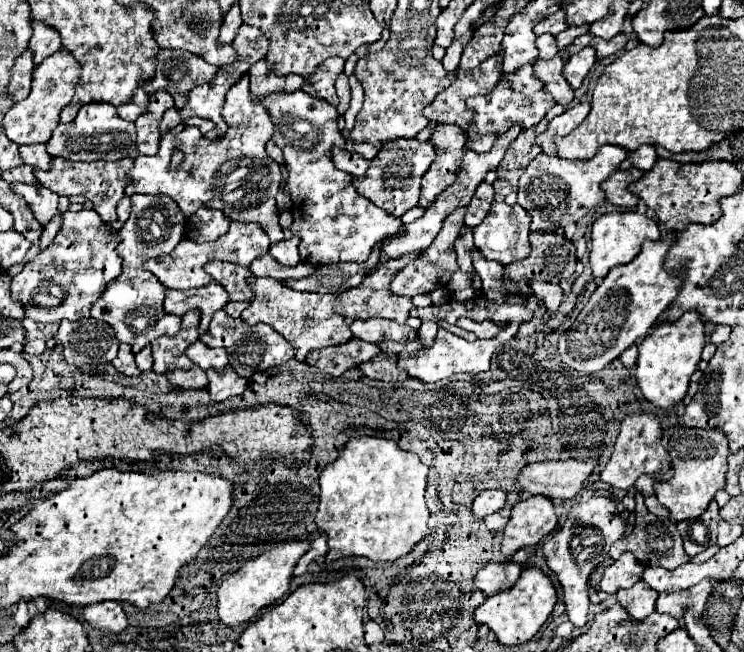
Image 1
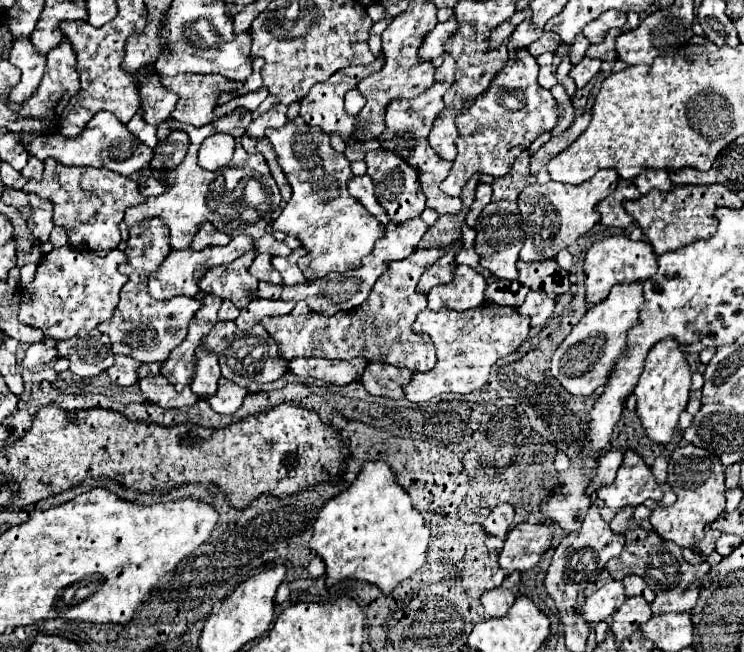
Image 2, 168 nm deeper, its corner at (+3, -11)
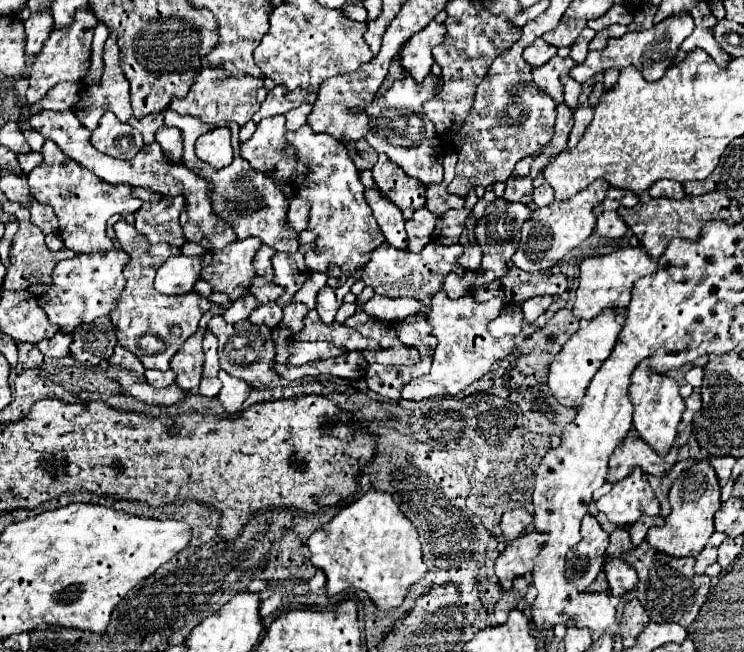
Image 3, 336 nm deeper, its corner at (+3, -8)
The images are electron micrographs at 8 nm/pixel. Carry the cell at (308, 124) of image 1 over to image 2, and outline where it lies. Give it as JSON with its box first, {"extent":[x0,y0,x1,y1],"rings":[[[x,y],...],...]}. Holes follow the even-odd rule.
{"extent":[266,115,386,281],"rings":[[[298,115],[280,129],[268,129],[266,135],[278,155],[278,163],[292,185],[292,197],[272,223],[274,229],[284,231],[300,239],[302,247],[308,251],[298,259],[298,267],[308,281],[320,279],[332,271],[348,271],[360,267],[364,255],[368,255],[374,243],[386,235],[386,229],[364,211],[362,203],[352,199],[346,189],[352,177],[350,161],[330,147],[328,133],[320,127],[310,127]]]}

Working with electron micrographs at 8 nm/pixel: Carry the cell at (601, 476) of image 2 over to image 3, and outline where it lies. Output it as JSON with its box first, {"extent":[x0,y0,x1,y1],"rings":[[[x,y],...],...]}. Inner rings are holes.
{"extent":[608,438,678,482],"rings":[[[626,438],[624,444],[612,454],[610,458],[610,476],[608,482],[618,482],[626,478],[626,474],[632,472],[632,468],[638,468],[652,476],[666,476],[672,466],[678,462],[678,448],[672,448],[668,456],[658,456],[648,444],[644,444],[640,438]]]}

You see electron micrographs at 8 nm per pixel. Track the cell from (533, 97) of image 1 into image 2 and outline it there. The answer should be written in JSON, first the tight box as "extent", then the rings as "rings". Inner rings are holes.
{"extent":[440,51,558,197],"rings":[[[528,51],[518,53],[518,61],[508,61],[508,65],[494,77],[486,95],[470,103],[470,109],[456,119],[460,137],[456,141],[458,155],[454,159],[452,171],[444,183],[440,183],[442,193],[458,197],[462,185],[474,173],[488,173],[492,177],[502,177],[512,167],[514,159],[530,147],[530,143],[544,131],[550,131],[558,119],[558,105],[550,91],[542,89],[536,81],[538,63]],[[506,89],[516,89],[520,95],[506,93]],[[506,97],[518,97],[518,105],[508,105]]]}

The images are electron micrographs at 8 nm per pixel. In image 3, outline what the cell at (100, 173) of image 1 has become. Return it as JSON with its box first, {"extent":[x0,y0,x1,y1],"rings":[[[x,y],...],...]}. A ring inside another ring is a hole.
{"extent":[28,140,142,252],"rings":[[[44,140],[42,146],[42,158],[44,162],[36,166],[28,174],[28,186],[30,194],[44,202],[50,204],[58,216],[60,222],[60,236],[66,244],[66,248],[74,252],[102,252],[112,248],[112,240],[106,234],[106,220],[114,214],[126,216],[134,214],[140,206],[142,200],[132,196],[132,186],[130,184],[108,184],[94,176],[90,170],[80,168],[70,156],[66,156],[52,140]]]}

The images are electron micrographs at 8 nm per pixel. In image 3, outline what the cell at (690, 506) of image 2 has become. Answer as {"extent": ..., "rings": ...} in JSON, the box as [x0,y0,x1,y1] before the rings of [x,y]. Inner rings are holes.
{"extent":[646,438,720,558],"rings":[[[690,438],[688,446],[690,446],[690,456],[698,456],[702,460],[696,462],[688,472],[678,476],[668,496],[672,512],[666,518],[666,524],[660,528],[652,526],[646,536],[646,542],[650,548],[676,558],[698,556],[702,552],[702,548],[708,544],[710,536],[714,534],[714,514],[720,508],[720,486],[718,486],[716,474],[712,472],[712,466],[702,456],[702,450],[694,438]]]}

